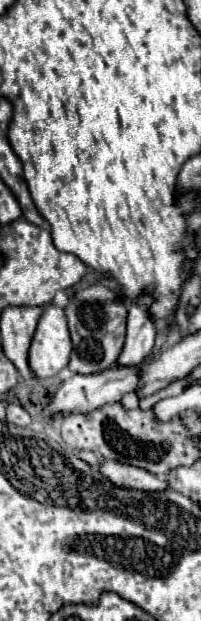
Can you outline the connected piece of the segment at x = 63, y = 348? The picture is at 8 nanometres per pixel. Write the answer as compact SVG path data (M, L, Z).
M50 304L40 316L28 356L36 378L44 380L56 376L68 364L70 350L72 344L66 326L66 314L56 304Z

